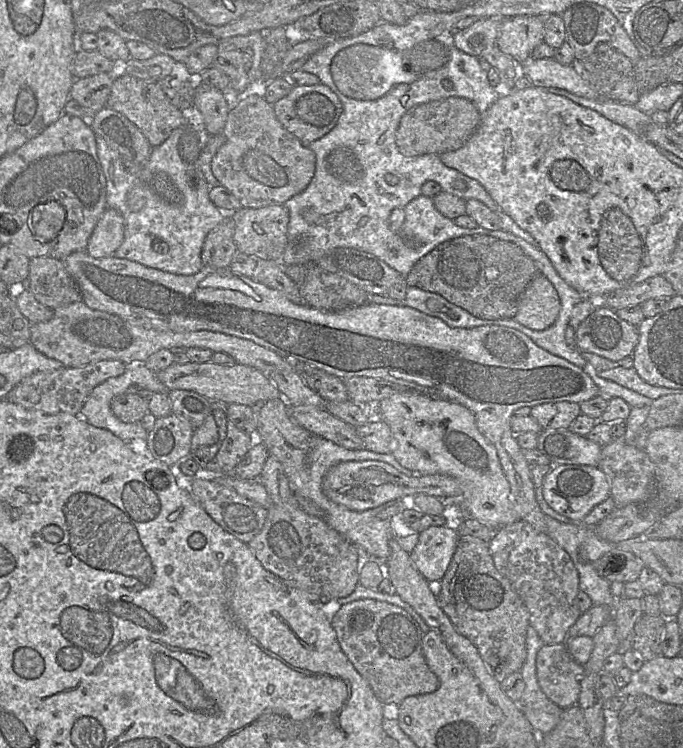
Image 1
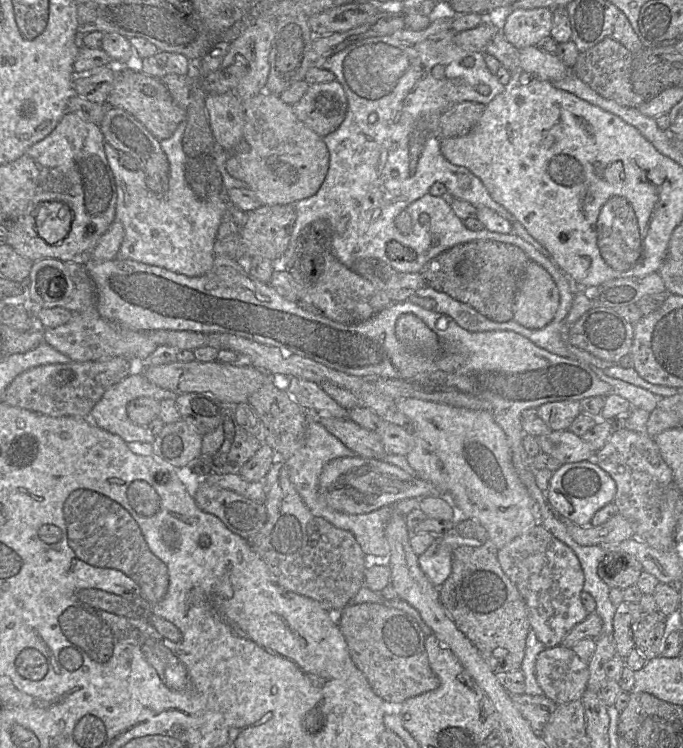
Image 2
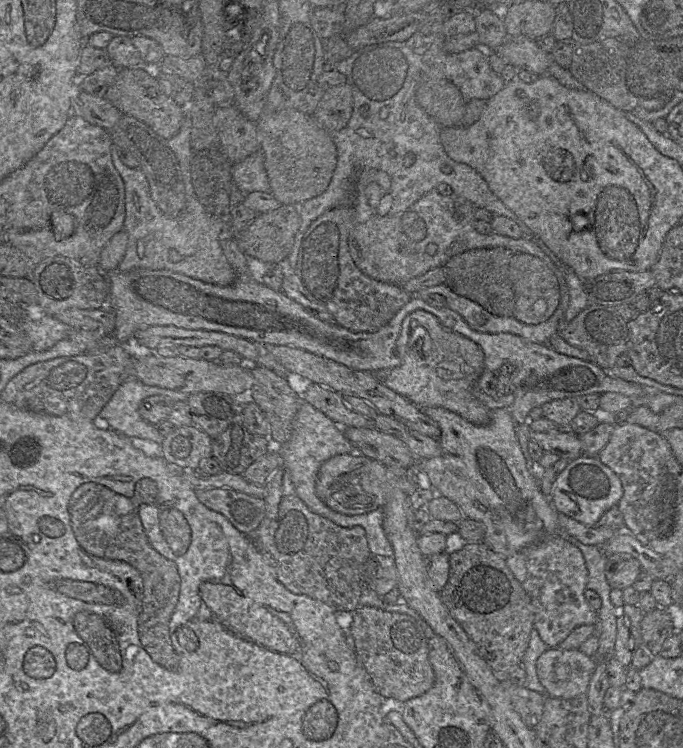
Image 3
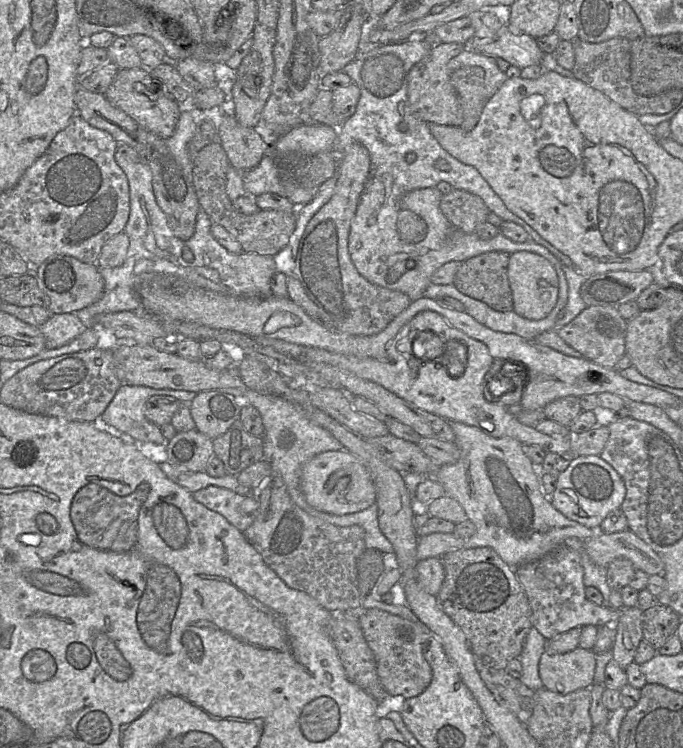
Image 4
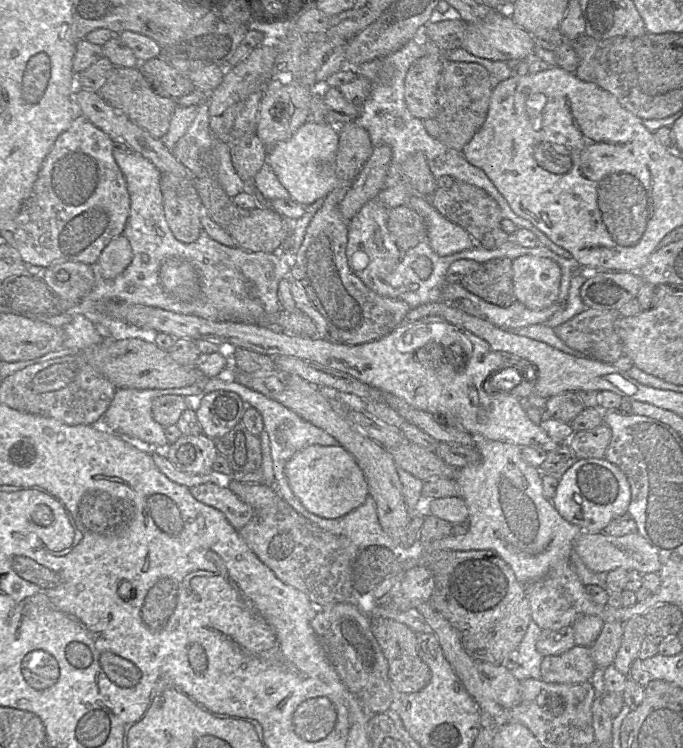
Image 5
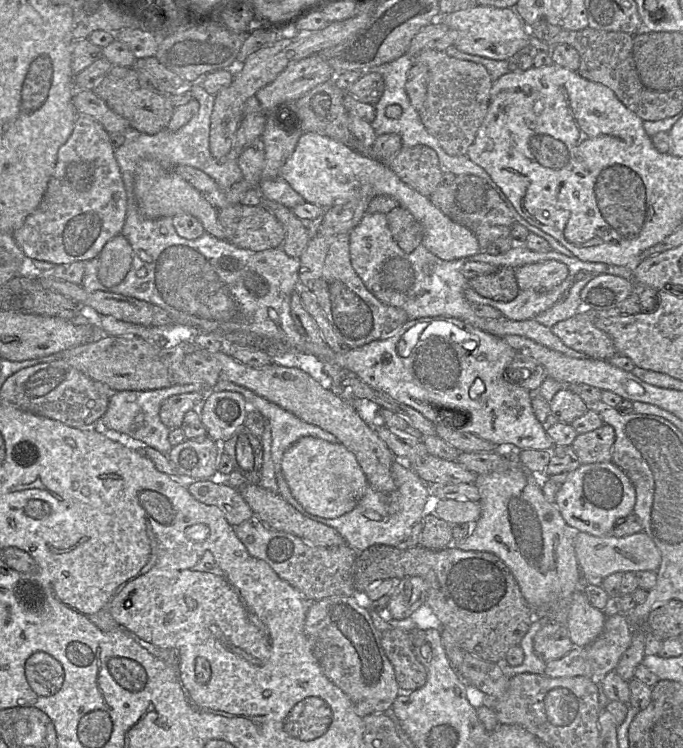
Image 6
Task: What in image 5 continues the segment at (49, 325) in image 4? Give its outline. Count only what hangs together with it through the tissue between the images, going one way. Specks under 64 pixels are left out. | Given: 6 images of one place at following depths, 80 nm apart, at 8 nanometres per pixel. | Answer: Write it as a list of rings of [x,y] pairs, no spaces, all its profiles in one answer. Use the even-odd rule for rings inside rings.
[[[74,314],[71,322],[62,329],[65,333],[62,349],[71,348],[75,351],[83,351],[104,340],[96,326],[81,314]]]

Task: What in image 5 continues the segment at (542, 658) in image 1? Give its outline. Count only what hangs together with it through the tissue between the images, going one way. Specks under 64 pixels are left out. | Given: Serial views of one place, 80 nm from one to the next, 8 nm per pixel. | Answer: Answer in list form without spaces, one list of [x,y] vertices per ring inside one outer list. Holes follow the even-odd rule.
[[[574,646],[569,651],[545,656],[541,662],[541,680],[556,684],[589,682],[596,669],[589,647]]]

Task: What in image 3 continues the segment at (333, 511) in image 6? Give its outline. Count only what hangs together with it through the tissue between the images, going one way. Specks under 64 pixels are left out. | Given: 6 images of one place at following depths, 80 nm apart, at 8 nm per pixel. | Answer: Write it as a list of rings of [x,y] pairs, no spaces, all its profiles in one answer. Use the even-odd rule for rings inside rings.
[[[357,452],[335,455],[319,468],[316,494],[332,510],[345,515],[361,515],[383,507],[391,491],[400,489],[410,495],[422,477],[417,470],[386,466]]]

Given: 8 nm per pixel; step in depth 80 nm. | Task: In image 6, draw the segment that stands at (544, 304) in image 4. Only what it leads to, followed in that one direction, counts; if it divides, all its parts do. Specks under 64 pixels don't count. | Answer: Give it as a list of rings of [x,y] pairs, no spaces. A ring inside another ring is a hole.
[[[556,260],[526,264],[514,269],[520,290],[549,291],[569,274],[567,265]]]

